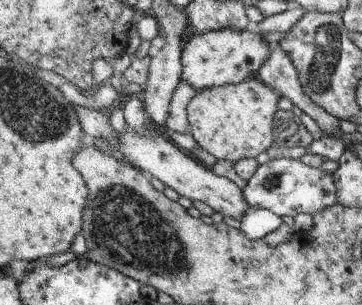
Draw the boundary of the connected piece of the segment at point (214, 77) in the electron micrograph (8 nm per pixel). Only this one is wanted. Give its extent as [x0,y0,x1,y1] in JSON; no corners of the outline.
[181,26,272,91]

